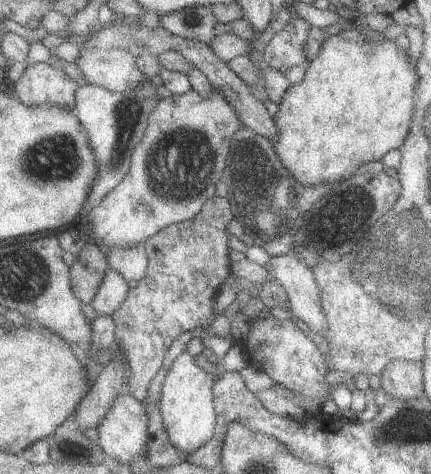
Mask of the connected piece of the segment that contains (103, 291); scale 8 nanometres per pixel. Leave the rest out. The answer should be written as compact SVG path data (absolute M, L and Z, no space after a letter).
M108 268L89 304L97 316L110 316L119 303L122 303L127 291L124 279Z

